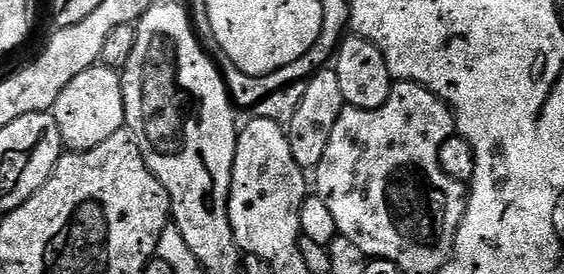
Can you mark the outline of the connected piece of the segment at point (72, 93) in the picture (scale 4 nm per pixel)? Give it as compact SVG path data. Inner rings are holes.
M95 66L84 70L84 74L76 74L76 78L60 90L60 98L56 98L52 111L56 126L60 126L60 138L69 151L87 152L100 146L100 142L112 138L126 122L121 75L105 66Z

